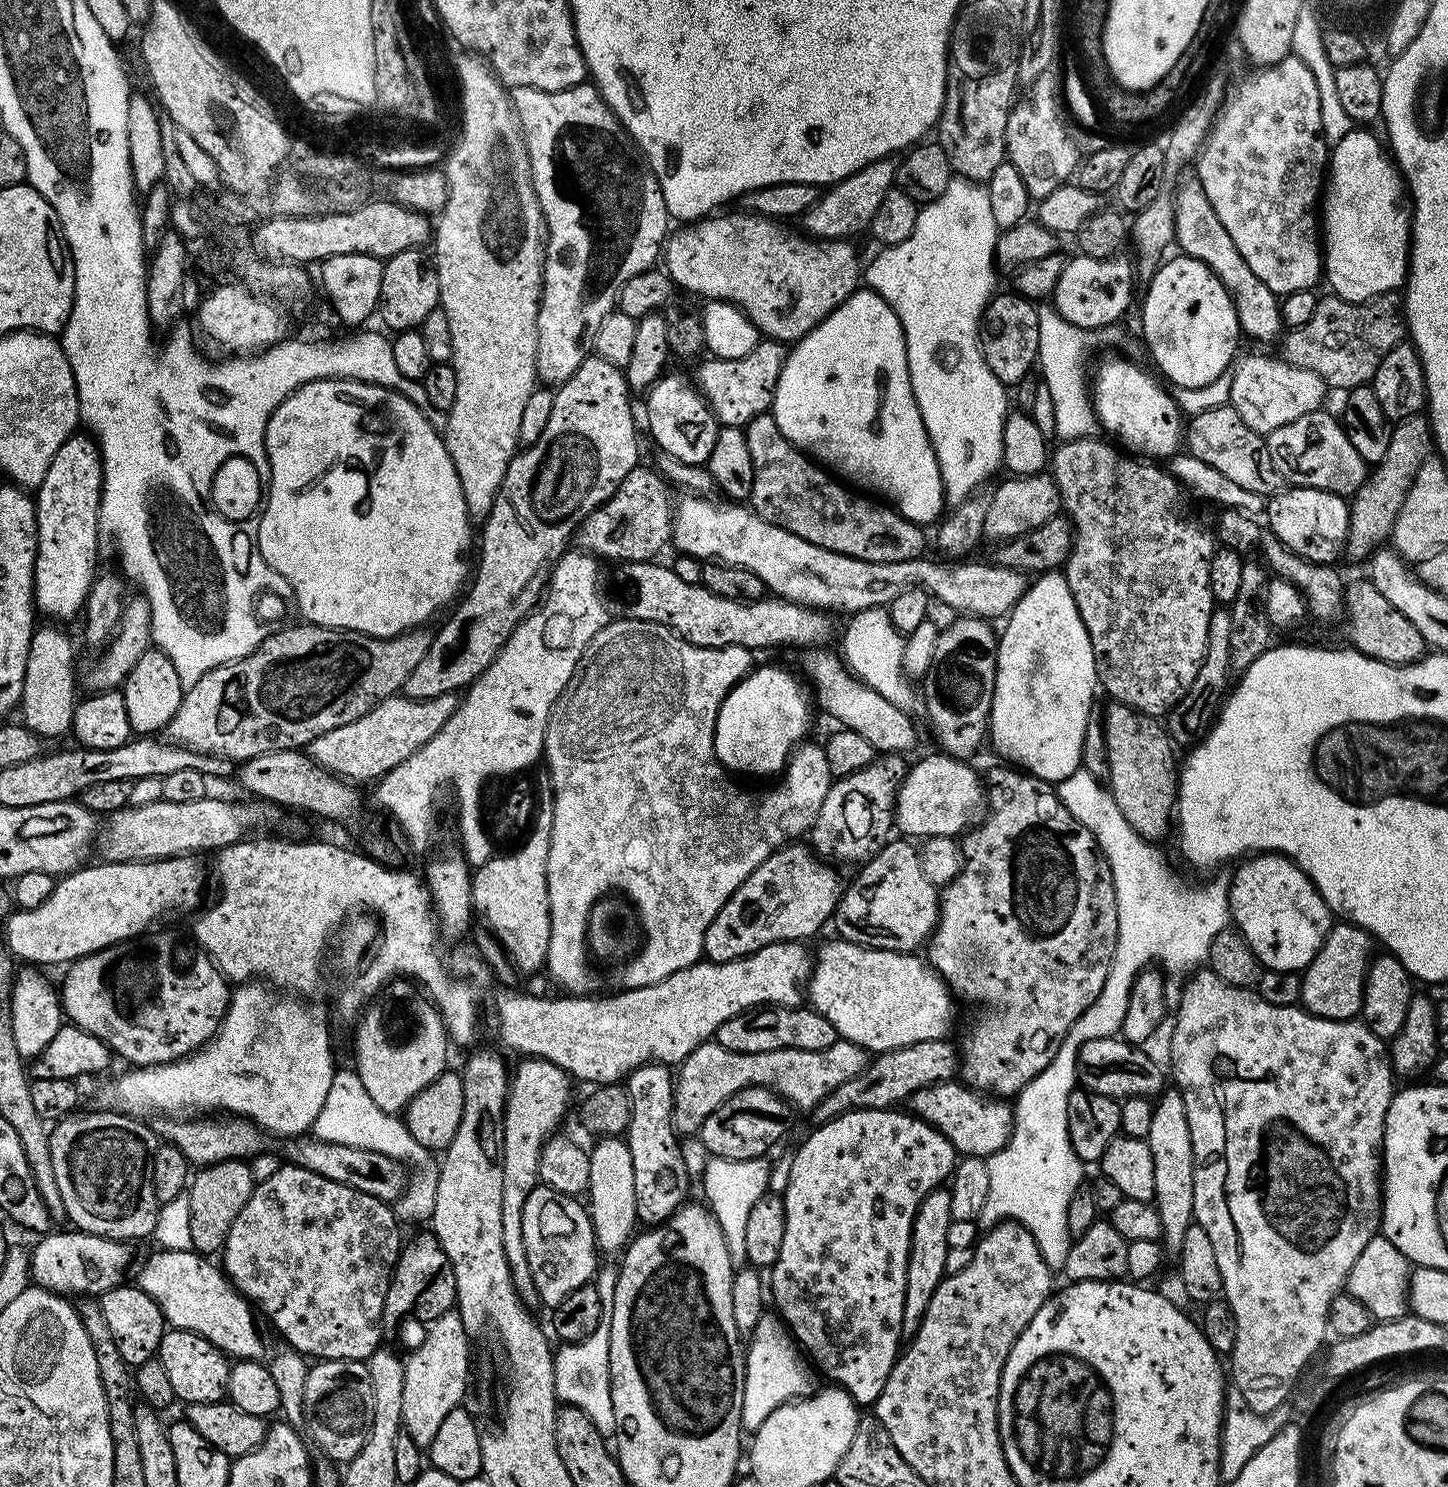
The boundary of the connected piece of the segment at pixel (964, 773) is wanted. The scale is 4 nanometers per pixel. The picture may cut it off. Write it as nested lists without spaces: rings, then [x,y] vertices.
[[[947,754],[939,755],[924,756],[917,764],[913,763],[896,794],[894,828],[897,833],[905,837],[950,836],[956,838],[969,826],[979,824],[984,817],[986,784],[981,773],[979,776],[967,760],[957,760],[955,756]]]

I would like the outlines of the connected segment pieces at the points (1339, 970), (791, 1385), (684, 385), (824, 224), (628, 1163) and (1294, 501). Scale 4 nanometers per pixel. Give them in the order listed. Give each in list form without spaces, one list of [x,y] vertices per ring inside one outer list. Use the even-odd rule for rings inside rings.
[[[1333,923],[1328,937],[1324,939],[1324,945],[1308,963],[1300,978],[1300,1004],[1304,1011],[1327,1020],[1357,1019],[1363,1006],[1365,976],[1373,955],[1372,944],[1374,945],[1373,937],[1357,924]]]
[[[765,1314],[746,1344],[744,1366],[744,1399],[752,1402],[759,1388],[777,1388],[784,1398],[803,1398],[812,1395],[817,1387],[813,1369],[805,1353],[798,1347],[787,1324],[776,1314]]]
[[[671,374],[661,376],[658,383],[648,389],[646,399],[648,399],[648,428],[652,431],[653,438],[656,439],[657,449],[682,462],[707,465],[710,450],[714,450],[714,442],[718,438],[721,425],[718,423],[716,415],[708,409],[708,403],[703,396],[690,383],[689,377],[687,380],[684,376],[671,376]]]
[[[892,158],[875,160],[850,174],[845,180],[831,185],[821,195],[820,201],[809,212],[804,213],[803,231],[813,238],[822,240],[856,238],[852,236],[858,235],[859,232],[867,233],[882,198],[886,198],[886,194],[895,185],[896,165],[897,161]]]
[[[619,1135],[597,1139],[588,1153],[590,1178],[586,1191],[586,1207],[592,1218],[596,1246],[601,1253],[623,1253],[638,1228],[636,1199],[634,1198],[634,1162],[627,1143]],[[633,1231],[633,1232],[632,1232]]]
[[[1285,487],[1267,501],[1268,524],[1271,535],[1277,536],[1287,548],[1294,550],[1302,558],[1306,558],[1311,564],[1335,565],[1336,559],[1341,559],[1344,544],[1348,540],[1348,510],[1349,501],[1345,497],[1318,490],[1317,488]]]

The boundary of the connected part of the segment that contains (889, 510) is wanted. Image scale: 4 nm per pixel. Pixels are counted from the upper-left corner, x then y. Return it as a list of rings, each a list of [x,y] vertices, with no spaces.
[[[772,415],[756,416],[744,428],[744,433],[746,446],[750,446],[750,460],[754,462],[754,490],[750,507],[763,520],[790,530],[790,534],[798,534],[798,538],[806,538],[806,542],[814,542],[814,546],[866,562],[906,562],[917,559],[923,553],[920,551],[924,548],[925,529],[921,525],[908,520],[887,503],[845,486],[811,456],[791,444],[778,430],[778,422]]]

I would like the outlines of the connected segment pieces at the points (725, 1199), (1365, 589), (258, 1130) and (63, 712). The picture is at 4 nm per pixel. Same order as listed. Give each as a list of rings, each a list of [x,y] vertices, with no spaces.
[[[709,1157],[704,1170],[704,1192],[710,1210],[723,1230],[727,1253],[733,1271],[749,1265],[746,1254],[746,1223],[754,1203],[767,1193],[771,1167],[769,1161],[760,1157],[754,1160],[728,1160]]]
[[[1361,578],[1353,584],[1351,581],[1344,589],[1342,608],[1346,616],[1348,612],[1348,636],[1355,651],[1387,664],[1414,664],[1425,655],[1426,645],[1422,634],[1418,634],[1418,626],[1414,626],[1406,614],[1394,610],[1394,606],[1386,602],[1386,597],[1378,594],[1371,580]]]
[[[224,1114],[221,1120],[208,1120],[212,1118],[200,1118],[204,1120],[184,1120],[188,1118],[160,1118],[154,1124],[155,1131],[167,1143],[176,1144],[182,1154],[186,1154],[189,1165],[203,1166],[205,1164],[217,1164],[222,1160],[248,1160],[259,1156],[261,1152],[269,1151],[269,1133],[265,1132],[259,1124],[253,1120],[246,1120],[242,1116]]]
[[[54,624],[39,625],[32,634],[30,652],[26,660],[26,675],[23,679],[23,694],[18,705],[19,719],[25,728],[29,728],[35,736],[68,736],[72,731],[72,719],[78,703],[76,686],[76,670],[74,674],[74,648],[71,640]]]

